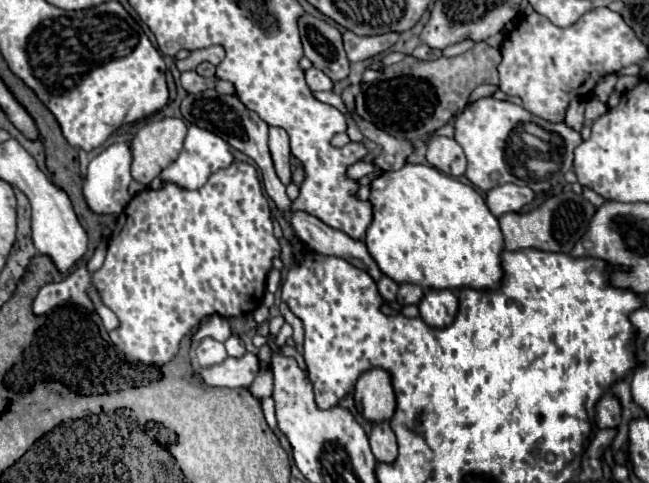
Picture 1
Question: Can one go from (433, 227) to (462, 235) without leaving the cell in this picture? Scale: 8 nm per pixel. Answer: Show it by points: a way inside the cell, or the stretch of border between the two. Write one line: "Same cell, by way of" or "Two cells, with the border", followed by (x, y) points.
Same cell, by way of (458, 228)

